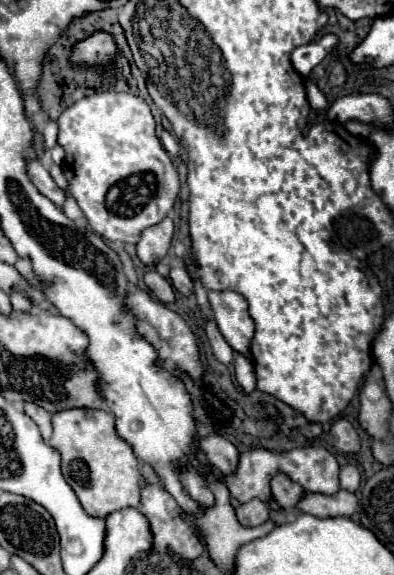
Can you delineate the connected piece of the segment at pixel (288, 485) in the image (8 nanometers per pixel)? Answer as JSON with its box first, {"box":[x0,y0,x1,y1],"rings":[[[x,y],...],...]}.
{"box":[271,472,303,510],"rings":[[[277,472],[271,478],[271,492],[283,510],[291,510],[291,508],[295,508],[297,500],[301,498],[303,488],[297,482],[293,482],[285,472]]]}

